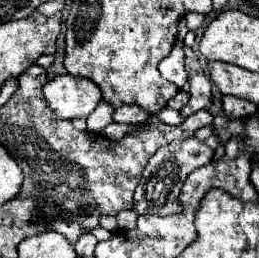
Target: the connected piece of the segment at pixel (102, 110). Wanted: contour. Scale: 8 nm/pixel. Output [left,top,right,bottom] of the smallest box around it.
[88,102,114,132]

